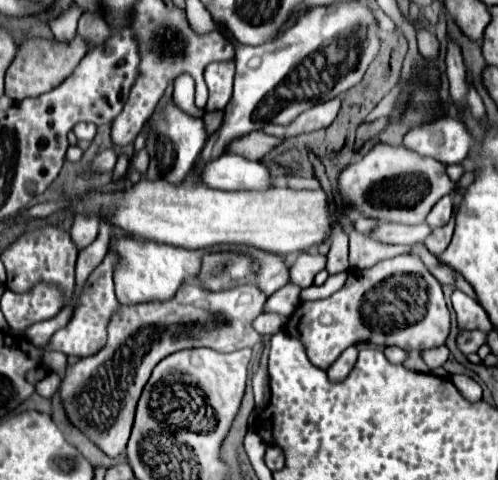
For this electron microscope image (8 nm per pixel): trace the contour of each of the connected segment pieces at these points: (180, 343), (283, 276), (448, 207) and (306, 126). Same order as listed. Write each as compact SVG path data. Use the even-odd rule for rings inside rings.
M194 281L182 283L174 299L168 299L166 303L138 303L138 305L120 305L120 309L110 317L108 323L108 343L104 349L100 349L96 355L84 357L74 365L68 365L62 383L60 383L60 401L66 411L68 421L78 427L102 453L108 457L118 457L126 451L126 443L130 437L132 421L136 403L140 399L140 393L156 367L160 359L166 355L178 351L178 349L192 349L192 347L210 347L222 353L232 353L242 347L254 347L256 343L264 343L264 337L254 331L252 321L264 313L266 295L252 283L234 287L230 291L222 293L210 293L202 289Z
M248 247L248 255L252 255L254 259L258 259L254 263L254 267L258 271L254 283L266 295L272 295L274 291L278 291L280 287L284 287L288 283L288 279L290 279L290 267L288 267L288 263L286 263L284 257L260 251L256 247Z
M446 195L446 197L442 197L434 207L432 207L432 211L428 213L428 217L426 217L426 223L434 229L434 227L444 227L448 221L450 221L450 217L452 217L452 197L450 195Z
M332 99L332 101L320 103L318 107L312 107L310 111L304 111L288 127L268 125L260 131L264 131L266 135L274 135L278 139L288 139L288 137L296 137L296 135L302 135L302 133L312 133L312 131L318 131L318 129L326 129L336 119L338 111L340 111L340 99Z

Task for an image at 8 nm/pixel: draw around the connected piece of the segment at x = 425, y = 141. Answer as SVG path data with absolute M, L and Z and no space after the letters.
M446 117L414 127L404 137L404 145L420 155L452 165L462 163L468 157L468 153L476 147L476 139L470 135L462 119Z

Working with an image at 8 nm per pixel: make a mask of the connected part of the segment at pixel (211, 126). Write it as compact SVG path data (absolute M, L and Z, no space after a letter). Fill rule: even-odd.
M206 111L202 119L204 119L204 123L206 123L206 131L212 135L212 133L222 125L224 111Z

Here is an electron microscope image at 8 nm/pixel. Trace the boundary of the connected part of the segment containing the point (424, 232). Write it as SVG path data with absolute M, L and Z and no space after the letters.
M380 223L378 229L372 233L374 239L382 243L424 243L424 239L430 235L430 227L426 223L422 225L400 225L400 223Z

